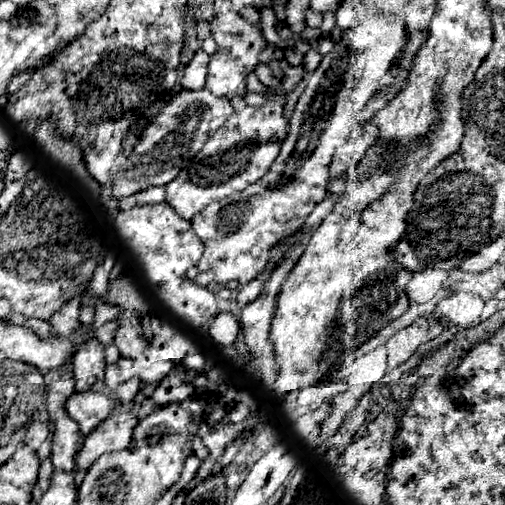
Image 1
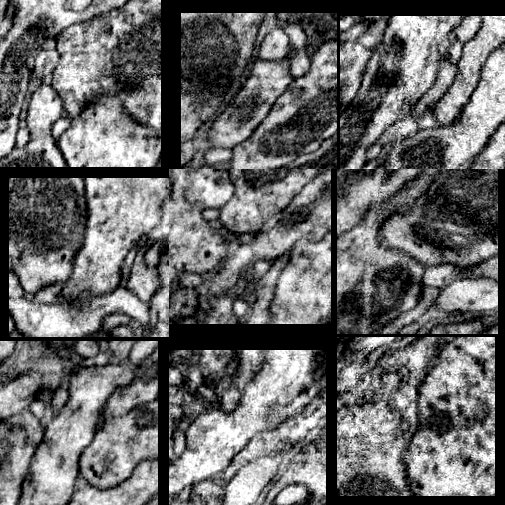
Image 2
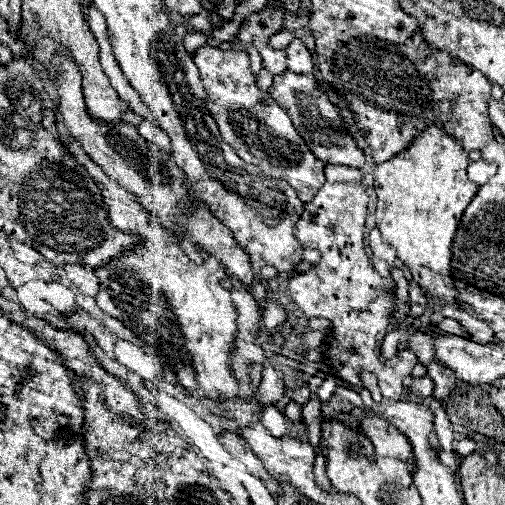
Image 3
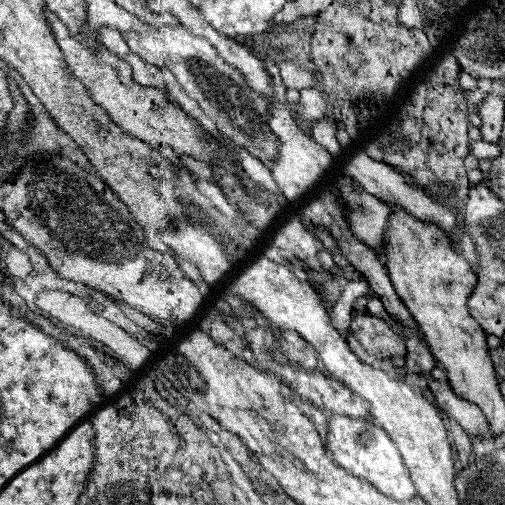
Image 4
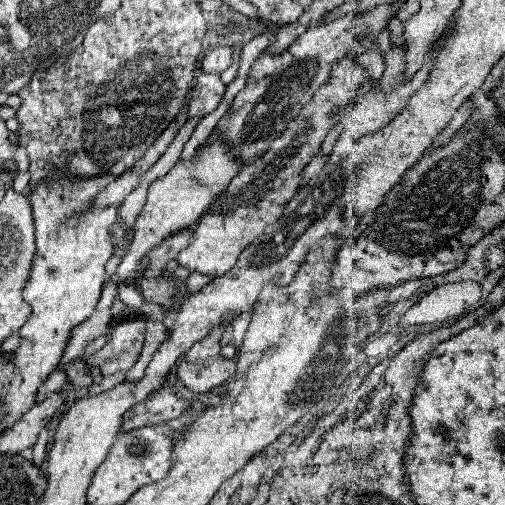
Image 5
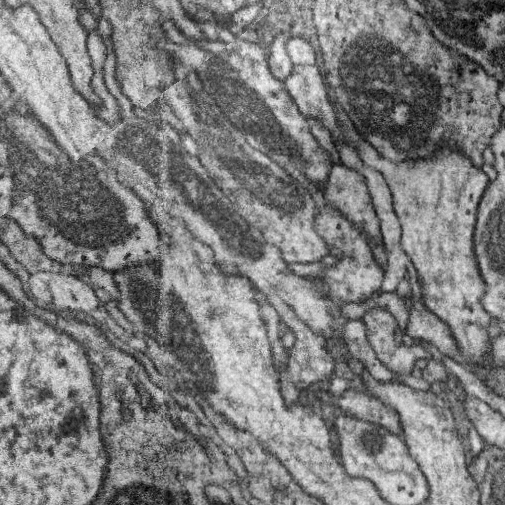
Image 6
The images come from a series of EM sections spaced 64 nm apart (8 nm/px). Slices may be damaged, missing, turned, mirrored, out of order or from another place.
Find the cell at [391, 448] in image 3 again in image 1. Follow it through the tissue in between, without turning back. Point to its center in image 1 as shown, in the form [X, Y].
[113, 435]

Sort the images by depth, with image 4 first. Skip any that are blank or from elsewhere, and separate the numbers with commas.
4, 5, 6, 2, 3, 1

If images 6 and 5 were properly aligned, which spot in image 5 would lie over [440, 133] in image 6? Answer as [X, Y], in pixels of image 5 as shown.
[74, 141]

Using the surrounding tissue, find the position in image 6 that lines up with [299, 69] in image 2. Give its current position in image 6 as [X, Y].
[277, 71]

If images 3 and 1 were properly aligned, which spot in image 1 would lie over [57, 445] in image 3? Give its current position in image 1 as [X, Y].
[416, 462]

